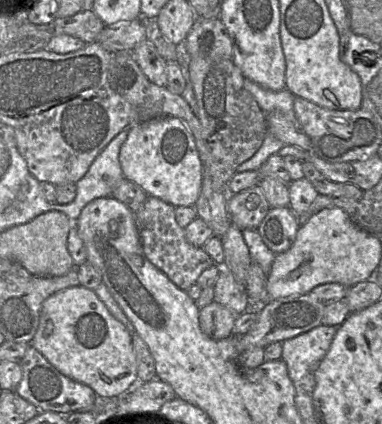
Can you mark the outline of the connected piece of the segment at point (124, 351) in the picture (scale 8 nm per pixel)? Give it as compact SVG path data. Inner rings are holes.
M82 285L63 289L43 302L39 325L30 345L39 351L60 373L89 386L101 400L122 396L138 383L132 334L108 311L93 290Z

